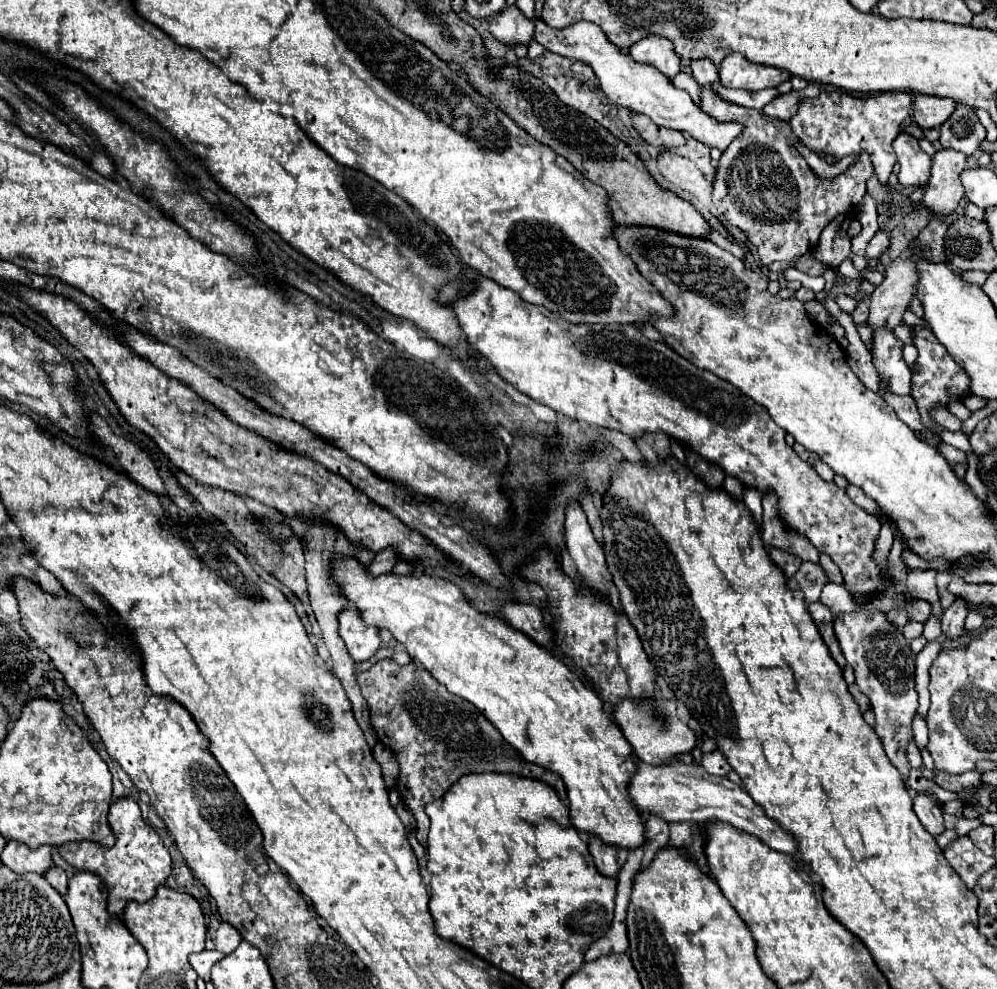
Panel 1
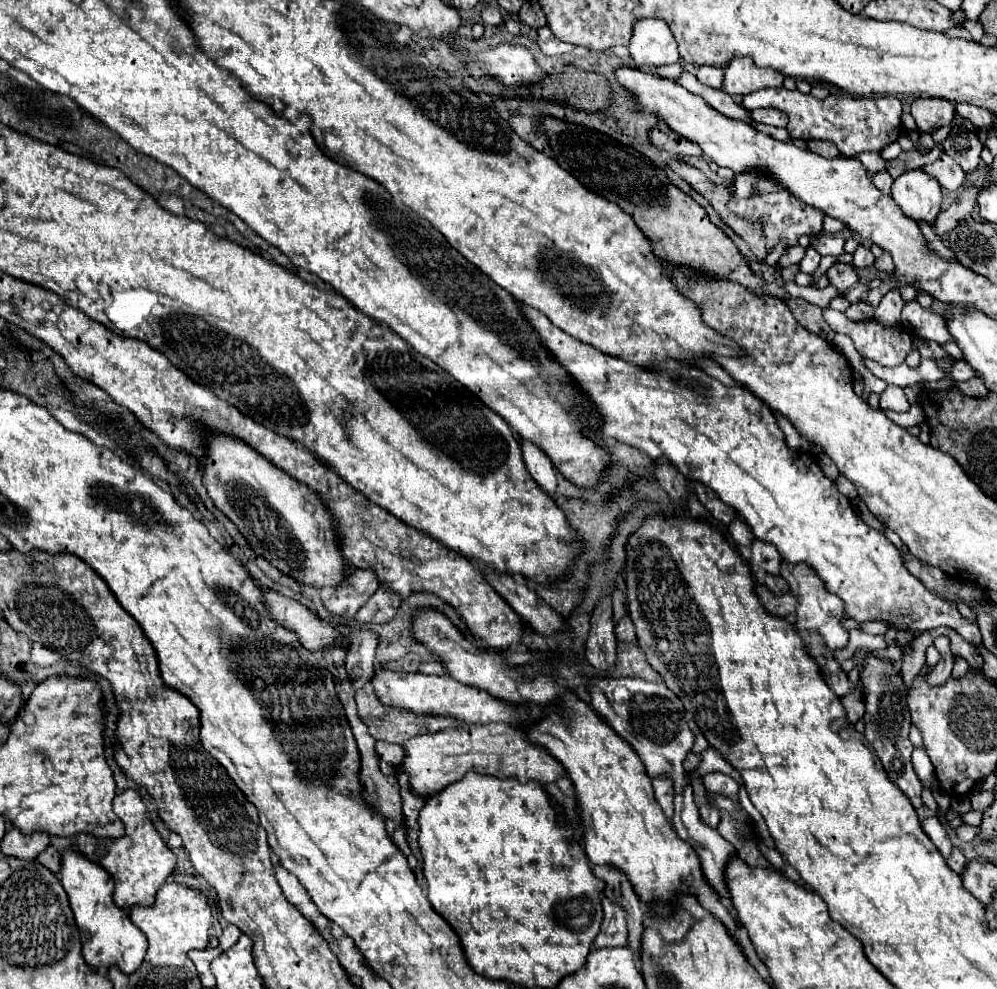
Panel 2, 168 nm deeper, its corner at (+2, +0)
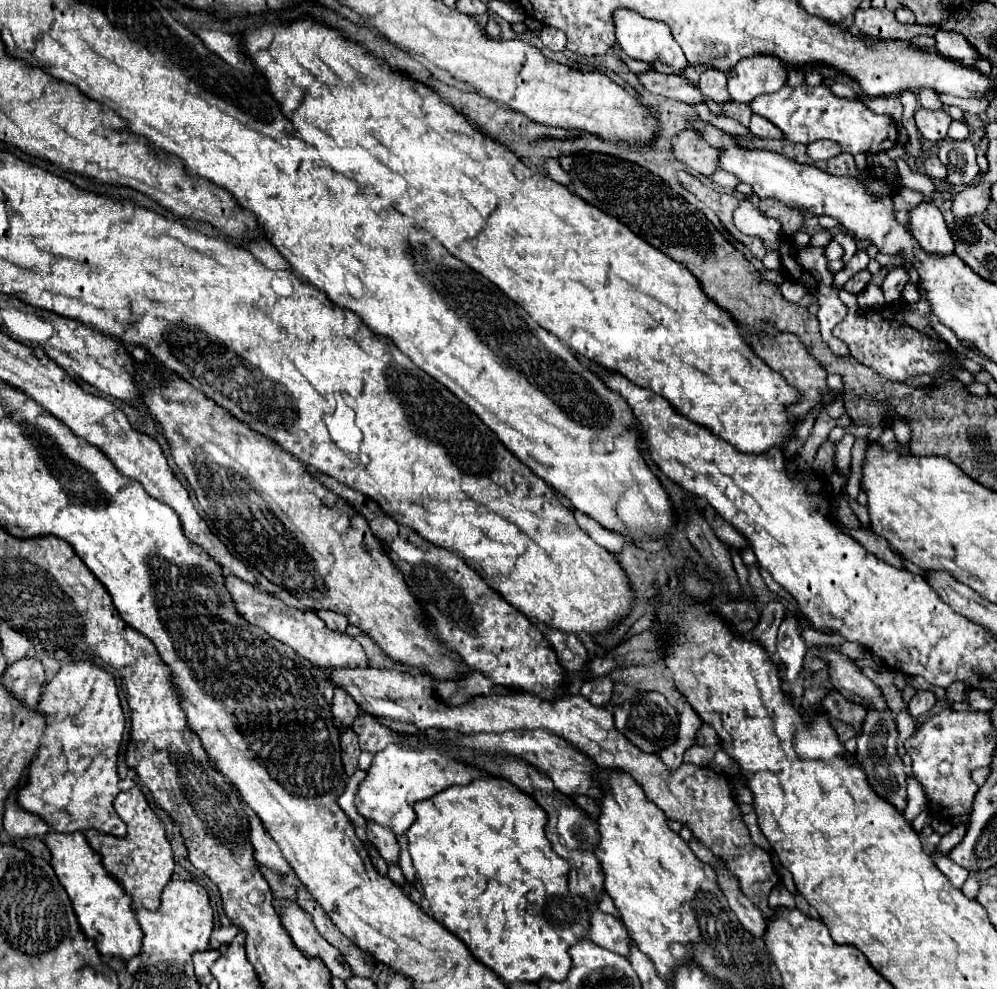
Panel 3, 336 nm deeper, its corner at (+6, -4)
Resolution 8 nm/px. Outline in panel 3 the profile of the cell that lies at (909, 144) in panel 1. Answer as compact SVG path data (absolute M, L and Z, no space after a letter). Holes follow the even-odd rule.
M922 201L908 211L908 229L920 247L928 253L948 255L954 251L952 235L944 223L940 209L932 201Z

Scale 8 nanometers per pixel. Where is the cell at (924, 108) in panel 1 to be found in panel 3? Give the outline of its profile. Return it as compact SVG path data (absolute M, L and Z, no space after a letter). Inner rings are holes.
M922 107L916 111L916 125L922 137L928 141L936 143L936 141L946 139L950 123L952 119L946 111L932 111L932 109L922 109Z

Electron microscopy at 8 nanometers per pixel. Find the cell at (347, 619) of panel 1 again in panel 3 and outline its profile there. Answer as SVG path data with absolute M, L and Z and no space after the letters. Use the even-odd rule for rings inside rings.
M338 687L334 691L334 699L332 699L332 713L334 713L336 725L352 725L358 711L360 711L360 707L356 705L356 701L342 687Z

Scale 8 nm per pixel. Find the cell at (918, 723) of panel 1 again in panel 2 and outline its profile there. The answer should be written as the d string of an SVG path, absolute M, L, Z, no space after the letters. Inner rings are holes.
M924 747L920 749L914 749L912 753L912 767L922 783L922 789L932 789L932 781L934 781L934 767L924 751Z

